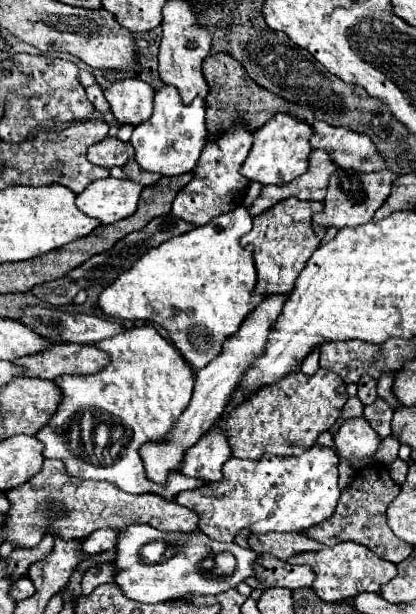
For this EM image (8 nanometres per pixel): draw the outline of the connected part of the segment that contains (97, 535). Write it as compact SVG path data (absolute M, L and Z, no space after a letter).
M95 530L95 532L91 532L81 544L83 556L89 558L89 556L95 556L99 552L115 548L115 534L117 532L119 530Z

